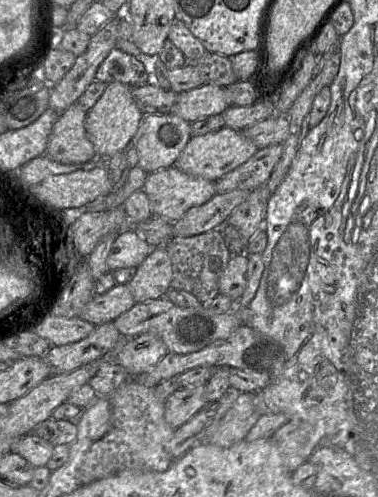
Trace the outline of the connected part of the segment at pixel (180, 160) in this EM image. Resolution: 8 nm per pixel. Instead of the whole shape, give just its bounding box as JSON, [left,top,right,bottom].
[173,127,258,181]

